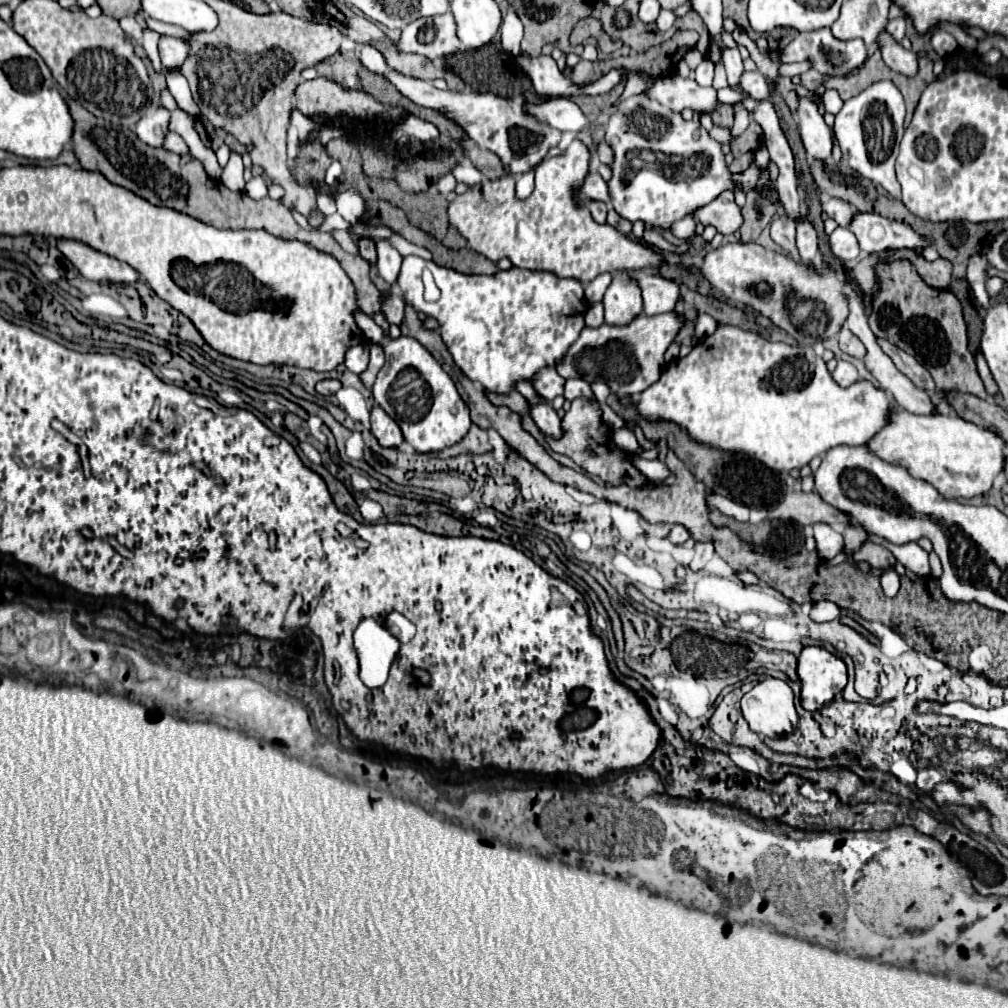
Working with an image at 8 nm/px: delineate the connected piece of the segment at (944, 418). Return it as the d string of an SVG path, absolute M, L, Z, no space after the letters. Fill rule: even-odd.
M898 409L892 423L886 425L868 447L886 463L900 463L916 479L928 481L946 499L976 497L990 491L994 477L1004 471L1006 453L1004 439L994 431L964 421L956 415L914 415Z

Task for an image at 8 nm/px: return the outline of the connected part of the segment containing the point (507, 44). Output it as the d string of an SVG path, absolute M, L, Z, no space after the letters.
M508 11L508 15L504 17L502 25L500 25L500 33L502 33L502 47L504 51L518 55L520 53L520 41L524 35L524 25L520 23L520 19L516 17L514 11Z

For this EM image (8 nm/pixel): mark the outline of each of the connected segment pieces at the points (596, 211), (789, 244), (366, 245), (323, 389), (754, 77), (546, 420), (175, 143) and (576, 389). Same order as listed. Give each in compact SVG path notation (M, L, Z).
M596 203L596 205L590 205L588 209L590 209L590 213L592 213L592 219L594 219L596 223L600 223L600 225L606 225L606 213L608 213L608 207L606 207L606 203Z
M776 217L770 225L770 237L774 239L774 243L778 243L784 251L788 251L796 261L800 261L798 257L798 251L796 251L796 245L794 245L794 237L796 237L796 229L794 229L794 223L790 217Z
M360 239L358 241L358 251L360 255L370 261L370 263L376 263L376 249L374 249L374 241L372 239Z
M328 379L328 381L320 381L320 383L316 385L316 393L328 397L328 395L334 395L340 387L342 387L342 385L340 385L336 379Z
M746 71L742 81L740 81L740 87L754 99L770 99L772 97L770 95L770 85L766 83L766 79L762 77L760 71L754 71L754 73Z
M530 403L530 417L538 429L550 437L560 437L560 417L550 407L550 403Z
M168 133L166 139L164 139L164 145L162 145L166 151L172 151L172 153L188 153L188 145L184 143L184 139L178 135L178 133Z
M566 379L566 385L564 385L564 399L572 401L576 397L588 397L592 399L592 391L590 391L590 385L586 381L580 381L580 379Z

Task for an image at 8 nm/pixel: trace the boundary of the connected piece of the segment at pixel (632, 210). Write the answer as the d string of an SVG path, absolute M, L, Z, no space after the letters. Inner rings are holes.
M640 95L640 119L656 117L668 123L668 129L658 137L646 137L636 121L630 121L634 113L634 99L620 103L620 109L610 117L604 141L614 151L614 161L610 163L612 177L608 181L610 205L612 209L630 223L642 221L644 229L650 231L670 231L672 223L694 217L694 213L714 201L724 191L736 191L740 183L732 179L732 173L724 161L724 153L718 141L700 125L700 121L686 121L680 113L662 107L656 99ZM670 165L684 165L686 185L676 185L676 175Z

